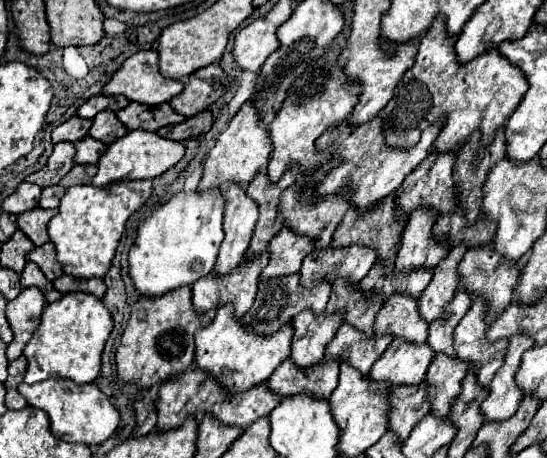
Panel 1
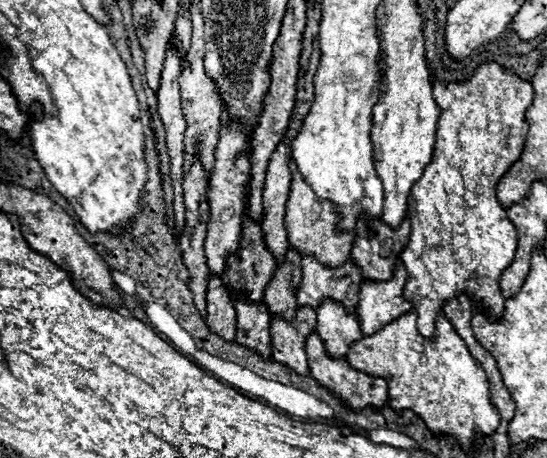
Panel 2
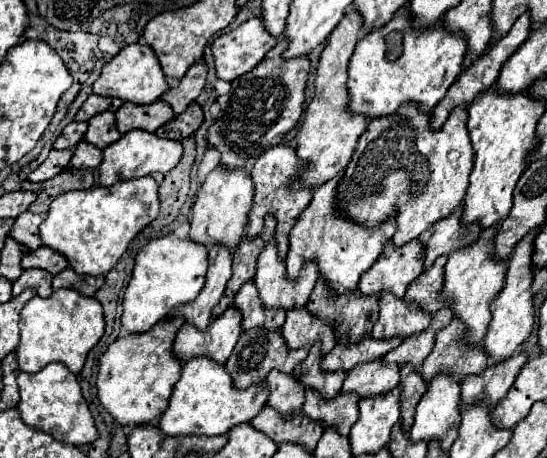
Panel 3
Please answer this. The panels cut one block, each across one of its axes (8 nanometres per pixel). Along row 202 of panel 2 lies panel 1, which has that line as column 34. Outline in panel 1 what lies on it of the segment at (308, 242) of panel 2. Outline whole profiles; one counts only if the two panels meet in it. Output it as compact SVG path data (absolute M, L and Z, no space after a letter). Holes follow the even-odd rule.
M24 288L20 296L16 296L12 302L8 302L6 316L14 330L14 340L6 350L6 356L10 360L16 360L22 356L24 346L32 338L34 330L40 324L40 314L46 306L46 300L38 288Z

